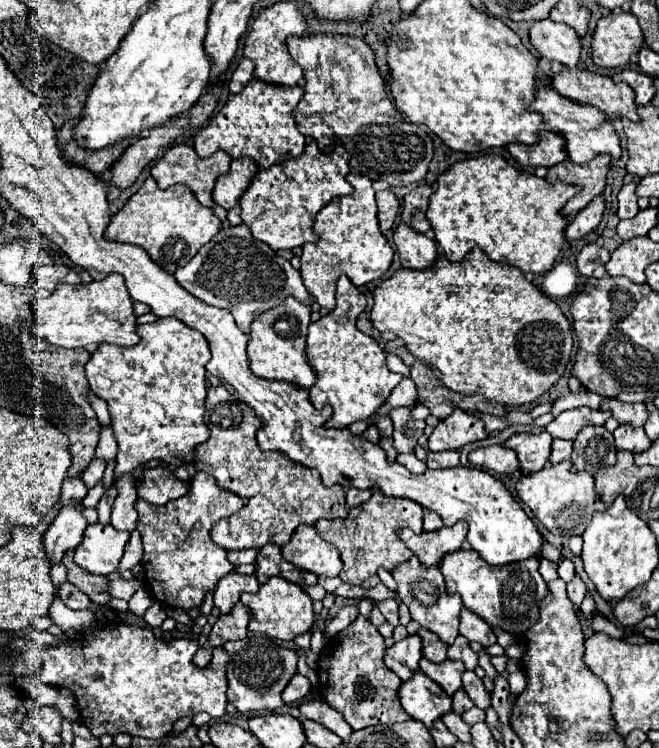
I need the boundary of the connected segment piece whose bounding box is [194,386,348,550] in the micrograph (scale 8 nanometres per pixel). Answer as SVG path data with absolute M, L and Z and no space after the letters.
M210 386L206 396L206 414L204 420L210 428L210 438L204 444L198 444L194 450L194 470L210 472L216 478L216 484L224 490L230 490L242 498L248 498L248 504L234 516L220 520L212 526L212 540L224 548L224 550L242 550L242 548L262 548L266 544L278 544L284 546L290 542L292 532L300 524L314 524L320 518L334 520L334 518L346 518L348 506L346 506L346 494L344 488L334 484L326 488L320 480L320 474L316 470L310 470L298 462L292 462L290 458L282 456L280 452L262 452L256 444L256 430L258 430L258 418L250 406L244 402L238 402L226 388Z

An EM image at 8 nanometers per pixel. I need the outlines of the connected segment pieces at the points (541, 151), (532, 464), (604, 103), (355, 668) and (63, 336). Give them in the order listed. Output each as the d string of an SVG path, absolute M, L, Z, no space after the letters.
M542 130L540 134L540 142L526 146L526 144L510 144L508 152L512 154L512 158L520 164L520 166L554 166L566 160L566 146L564 146L564 138L556 132L550 130Z
M520 432L510 436L504 446L512 448L518 454L522 472L540 472L548 464L548 458L552 454L552 436L548 432Z
M562 68L558 74L552 76L552 86L558 94L578 100L578 102L588 102L592 106L596 106L598 110L606 112L610 118L630 118L632 122L638 122L638 114L636 114L636 102L634 102L634 90L630 90L630 86L626 86L626 82L616 84L610 76L604 74L596 74L590 70L570 70L570 68Z
M358 616L320 652L320 694L334 710L338 710L346 718L346 722L354 730L410 720L410 716L402 710L402 704L398 702L398 686L402 684L402 680L386 668L384 652L384 638L364 616Z
M108 274L106 280L94 280L90 284L62 284L48 298L36 298L32 302L36 338L62 348L84 348L86 344L110 342L116 346L134 346L140 342L136 334L134 302L126 290L120 274Z

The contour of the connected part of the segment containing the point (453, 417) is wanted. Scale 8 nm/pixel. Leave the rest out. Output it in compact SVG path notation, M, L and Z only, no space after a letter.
M454 410L450 414L450 418L440 420L438 426L434 426L434 430L428 438L428 448L432 452L458 450L464 444L474 442L474 440L482 440L482 438L486 438L482 420L470 412Z

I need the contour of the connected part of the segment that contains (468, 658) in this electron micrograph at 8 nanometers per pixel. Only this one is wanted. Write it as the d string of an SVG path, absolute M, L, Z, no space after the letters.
M458 636L456 642L448 648L448 658L450 660L462 660L466 670L474 670L478 666L478 654L470 648L470 642L462 636Z

